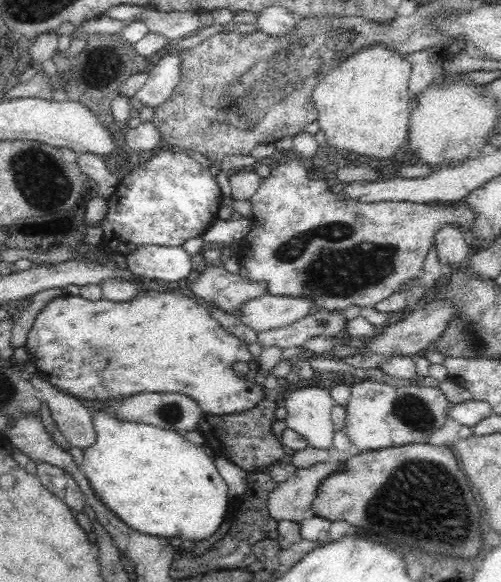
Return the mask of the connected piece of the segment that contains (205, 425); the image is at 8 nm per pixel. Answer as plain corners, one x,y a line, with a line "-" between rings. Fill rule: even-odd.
266,398
242,413
214,416
204,414
197,431
215,456
224,457
245,471
253,471
259,466
278,464
284,459
285,452
279,438
271,431
277,420
275,417
277,408
276,403

